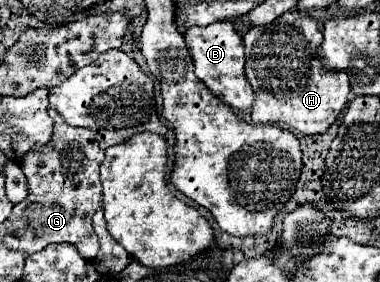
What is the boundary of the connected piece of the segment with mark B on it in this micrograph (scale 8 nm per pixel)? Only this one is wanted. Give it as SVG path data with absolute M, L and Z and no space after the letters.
M218 21L208 27L188 27L184 31L188 51L192 55L196 75L224 103L236 111L246 111L254 103L254 91L244 75L244 45L232 21Z

